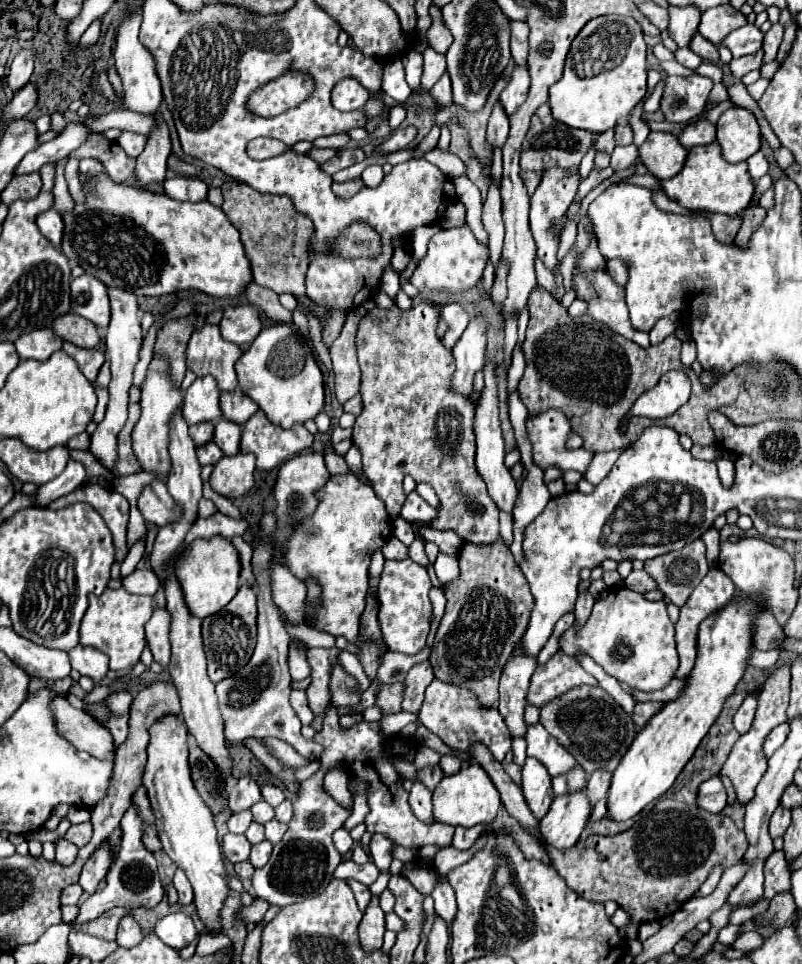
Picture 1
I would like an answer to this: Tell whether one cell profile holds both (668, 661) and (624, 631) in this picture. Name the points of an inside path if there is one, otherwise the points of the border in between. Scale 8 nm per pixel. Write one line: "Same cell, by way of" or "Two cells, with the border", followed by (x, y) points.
Same cell, by way of (663, 651), (634, 629)

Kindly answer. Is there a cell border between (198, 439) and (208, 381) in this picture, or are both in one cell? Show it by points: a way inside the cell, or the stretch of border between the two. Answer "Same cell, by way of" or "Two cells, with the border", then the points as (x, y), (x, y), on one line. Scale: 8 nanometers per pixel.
Two cells, with the border (188, 426), (196, 425), (197, 423), (214, 422)

